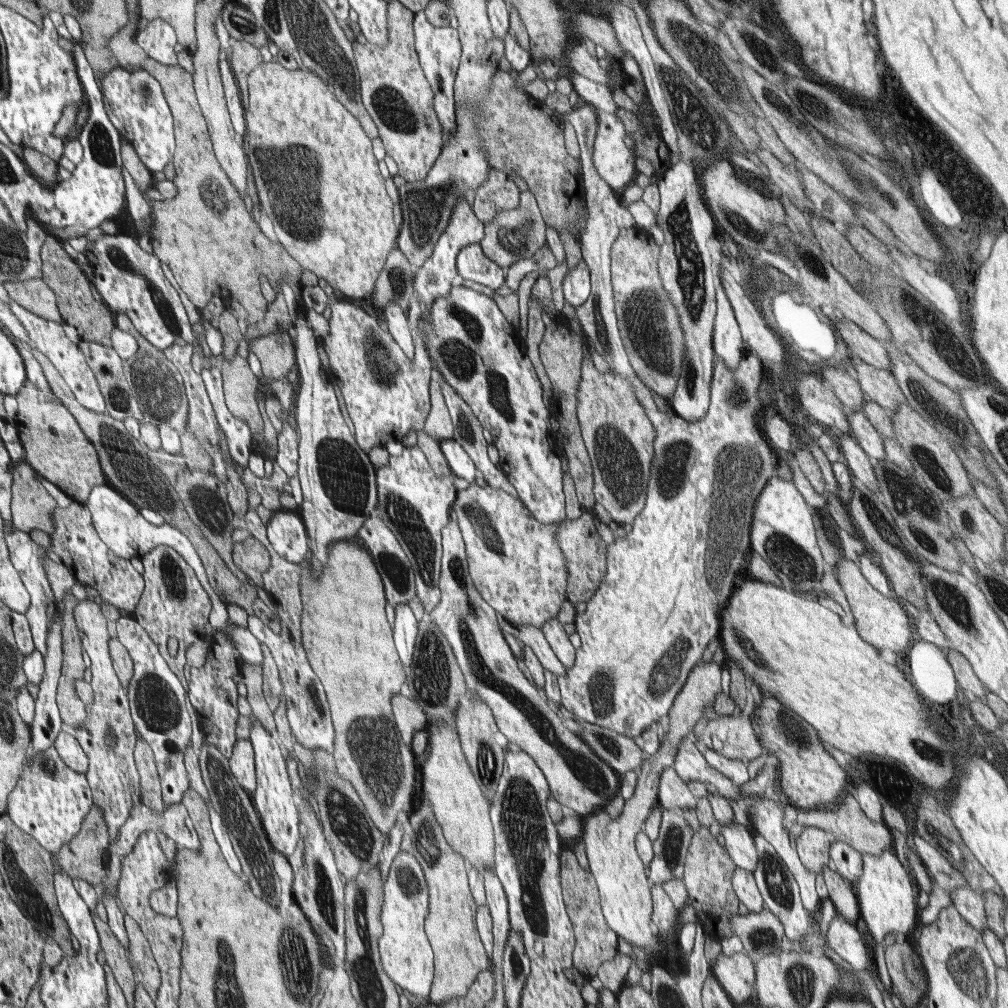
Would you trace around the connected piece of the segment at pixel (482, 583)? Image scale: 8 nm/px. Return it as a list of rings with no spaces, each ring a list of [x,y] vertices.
[[[471,484],[460,490],[453,511],[466,544],[470,574],[484,600],[496,608],[495,612],[512,625],[530,625],[540,629],[546,622],[557,618],[560,606],[566,600],[566,578],[570,574],[567,557],[556,540],[557,525],[536,520],[518,497],[500,487],[488,485]]]

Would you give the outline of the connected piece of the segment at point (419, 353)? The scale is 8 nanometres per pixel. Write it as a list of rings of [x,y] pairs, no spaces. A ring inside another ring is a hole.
[[[414,299],[410,306],[410,326],[412,326],[412,336],[414,336],[414,344],[416,344],[414,362],[403,352],[395,338],[380,328],[380,324],[374,316],[370,316],[362,308],[358,308],[354,304],[346,304],[344,301],[331,300],[329,305],[329,332],[326,337],[320,338],[320,341],[324,344],[324,350],[328,355],[332,376],[336,378],[342,398],[346,401],[344,404],[346,404],[349,418],[355,428],[356,440],[359,441],[360,448],[364,452],[376,447],[384,448],[386,442],[401,441],[406,436],[406,432],[423,429],[431,410],[429,387],[432,361],[425,348],[425,340],[421,336],[421,315],[417,300]]]

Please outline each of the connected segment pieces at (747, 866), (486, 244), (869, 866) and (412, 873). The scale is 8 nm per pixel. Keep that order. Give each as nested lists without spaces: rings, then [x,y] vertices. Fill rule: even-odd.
[[[731,814],[723,819],[720,825],[720,833],[726,841],[724,849],[728,852],[730,859],[738,868],[753,874],[757,853],[751,832],[738,824]],[[724,824],[729,824],[729,826],[724,826]]]
[[[530,190],[520,191],[520,203],[513,209],[504,209],[494,215],[492,221],[484,223],[484,237],[479,242],[487,257],[491,257],[496,264],[505,270],[512,263],[530,258],[546,243],[546,224],[537,204],[534,193]]]
[[[883,850],[879,856],[872,854],[861,854],[862,856],[862,875],[858,878],[857,885],[853,885],[855,896],[860,908],[860,918],[864,920],[870,936],[874,938],[875,948],[872,950],[876,962],[878,976],[884,987],[891,994],[893,985],[886,966],[886,934],[894,932],[899,940],[902,940],[912,930],[918,926],[916,920],[919,918],[919,908],[914,899],[912,890],[912,880],[910,874],[897,856],[889,850]]]
[[[400,852],[391,865],[384,884],[383,933],[377,944],[380,962],[384,972],[401,991],[414,1000],[426,1000],[435,982],[434,950],[426,932],[428,914],[431,914],[431,894],[427,888],[426,873],[419,858],[412,857],[410,852]]]

